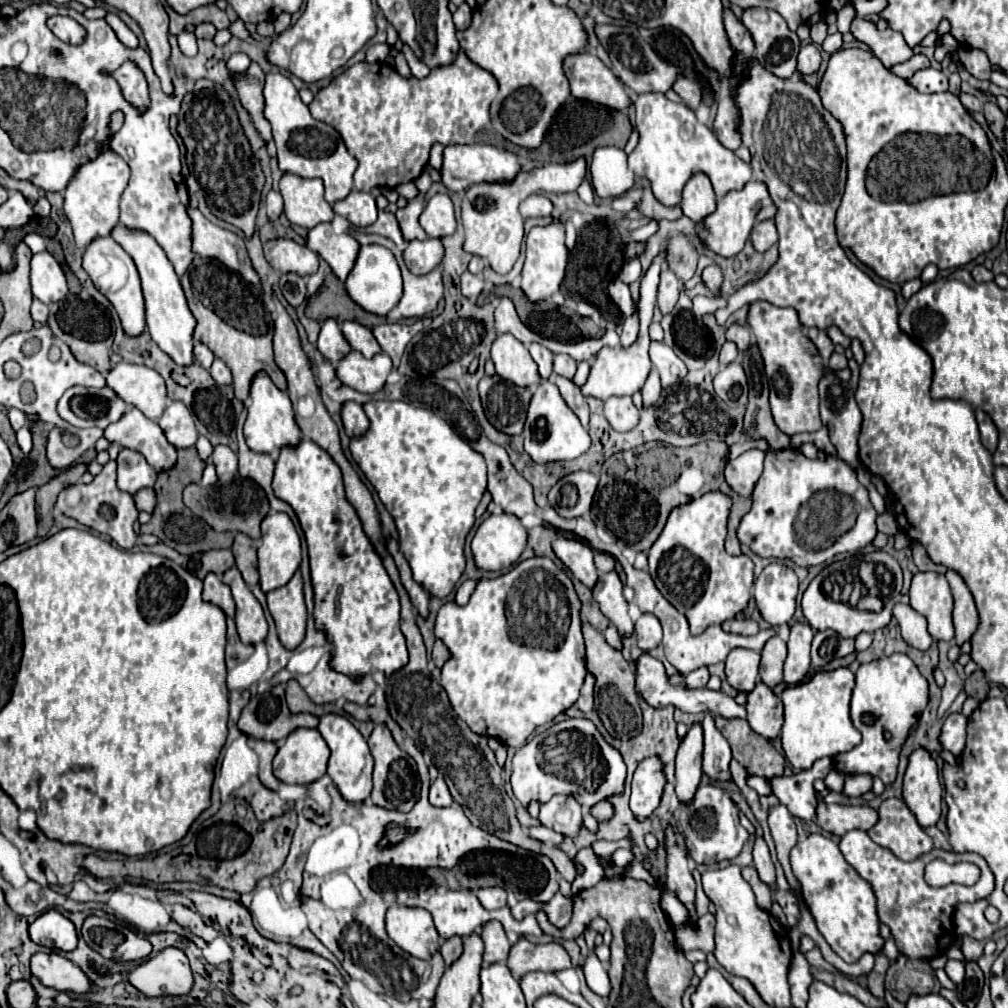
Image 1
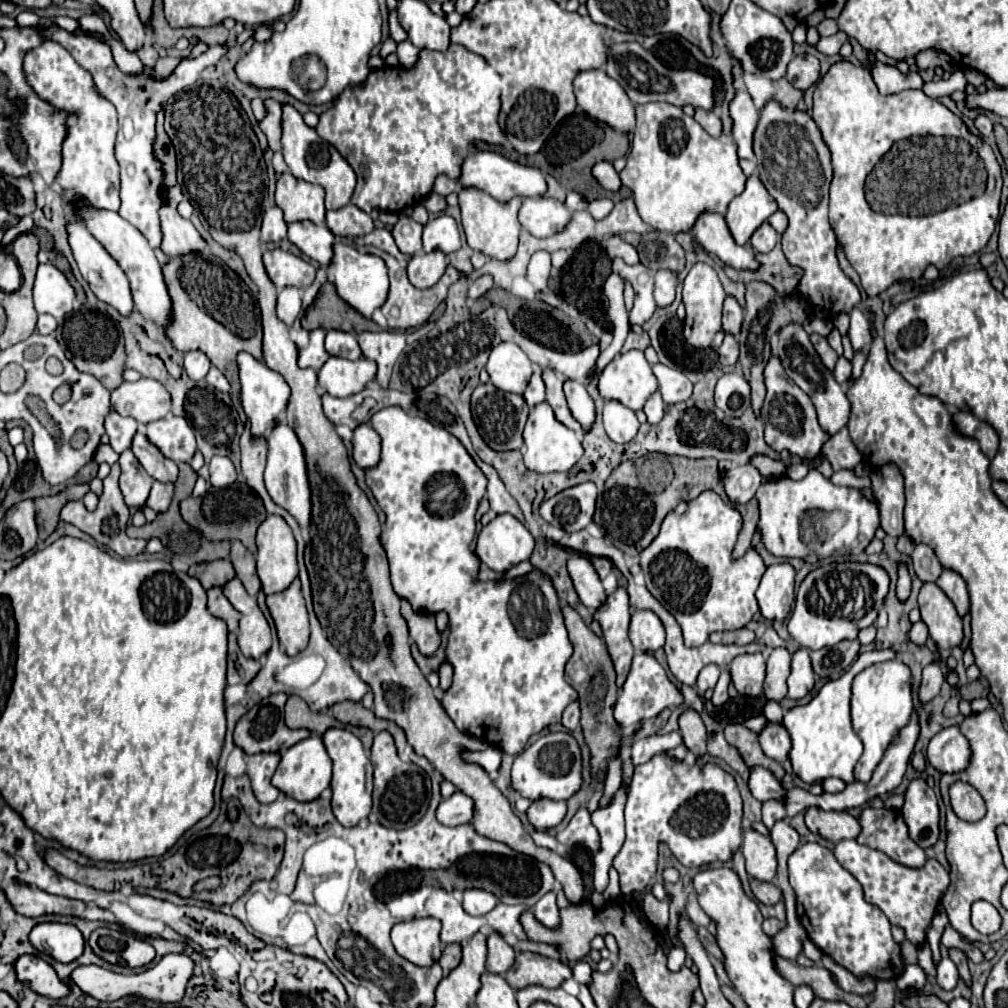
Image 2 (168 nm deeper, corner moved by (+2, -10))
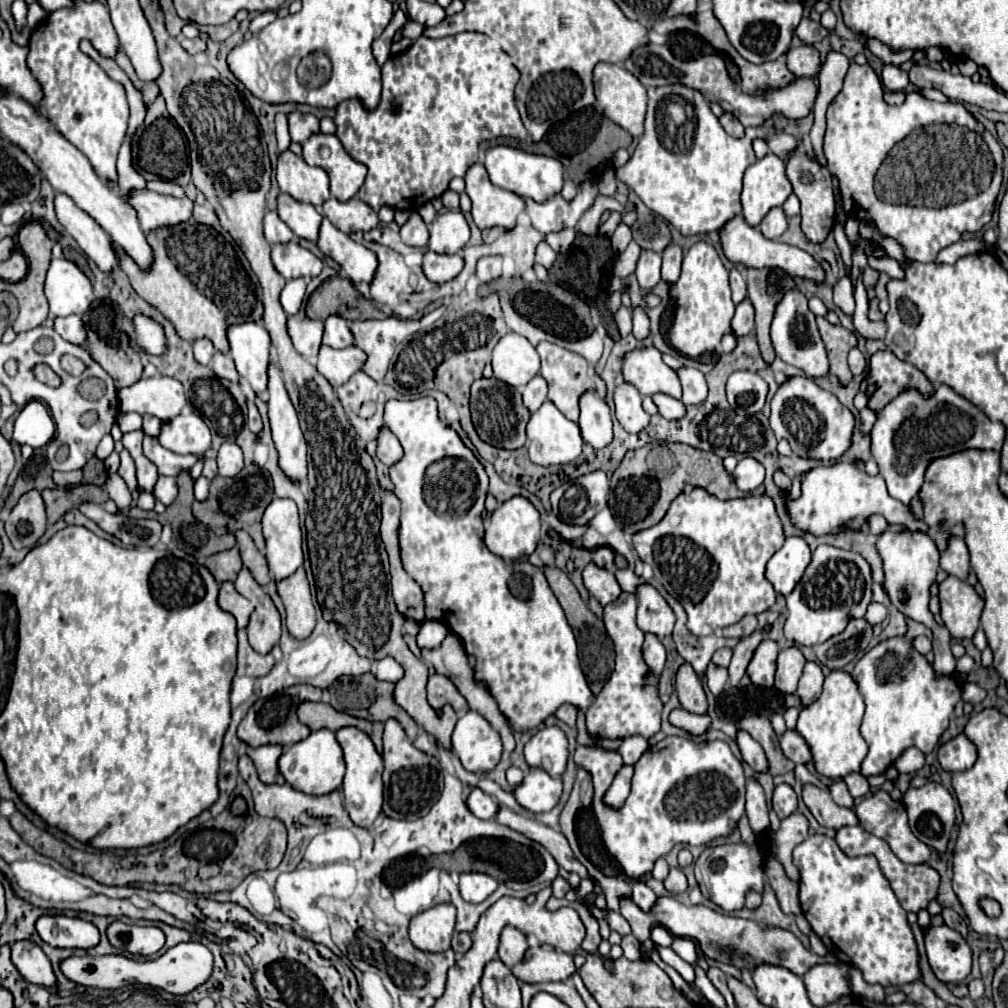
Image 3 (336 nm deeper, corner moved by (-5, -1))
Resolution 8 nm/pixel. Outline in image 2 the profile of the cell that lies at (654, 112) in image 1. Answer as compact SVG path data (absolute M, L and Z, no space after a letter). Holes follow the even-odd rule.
M648 102L636 106L636 128L630 146L630 154L626 158L626 166L620 172L622 186L632 190L634 204L638 208L640 218L650 224L654 230L680 234L690 232L696 218L704 212L726 214L726 208L734 196L744 190L746 176L738 164L738 146L730 138L712 138L692 116L686 116L682 108L672 106L668 102ZM664 142L684 142L678 154L672 154L670 148L664 148Z

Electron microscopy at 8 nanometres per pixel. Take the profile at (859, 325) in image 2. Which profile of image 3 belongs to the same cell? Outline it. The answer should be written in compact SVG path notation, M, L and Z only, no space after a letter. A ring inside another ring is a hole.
M851 63L845 75L843 89L837 93L827 109L827 131L823 145L829 173L839 179L841 207L845 209L847 217L873 223L881 235L895 239L903 247L905 255L913 261L933 263L937 253L943 247L961 241L963 233L977 233L979 229L983 229L991 221L995 211L999 191L979 193L979 183L985 183L985 177L983 181L979 179L979 171L983 169L983 165L977 163L989 163L993 159L983 137L975 131L983 131L983 125L979 125L979 121L957 101L937 103L925 99L919 91L909 91L903 105L887 105L883 99L883 87L871 65Z

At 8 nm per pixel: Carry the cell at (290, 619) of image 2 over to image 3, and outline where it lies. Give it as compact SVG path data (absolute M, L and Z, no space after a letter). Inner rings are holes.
M299 567L291 577L279 581L277 591L287 611L289 633L299 641L307 639L315 627L315 607L311 601L305 569Z

